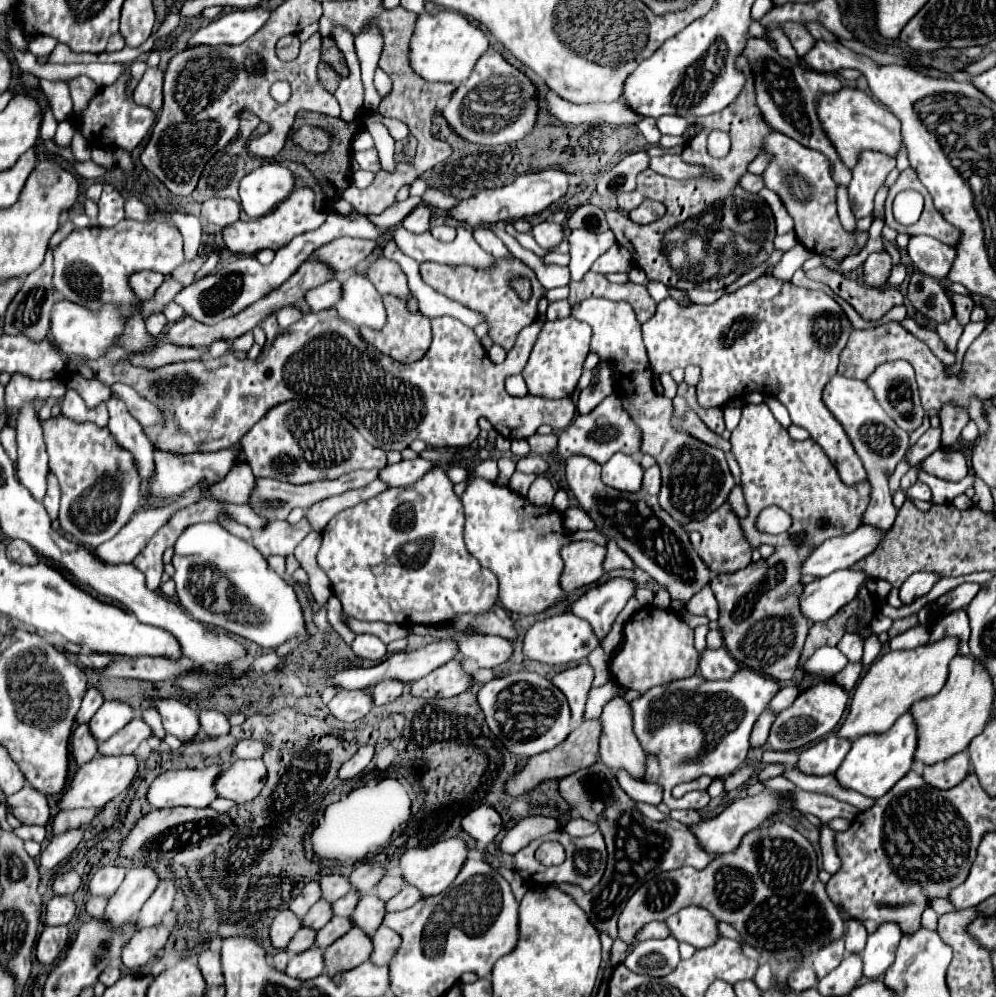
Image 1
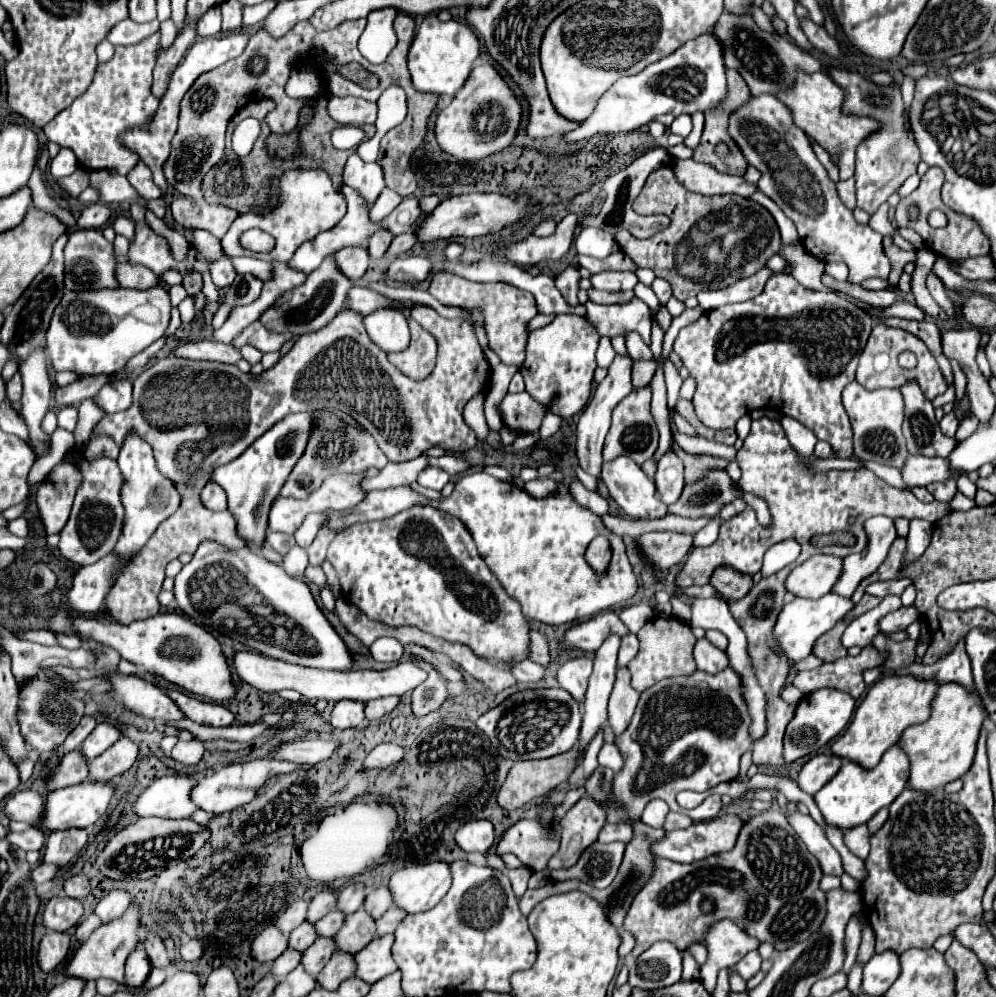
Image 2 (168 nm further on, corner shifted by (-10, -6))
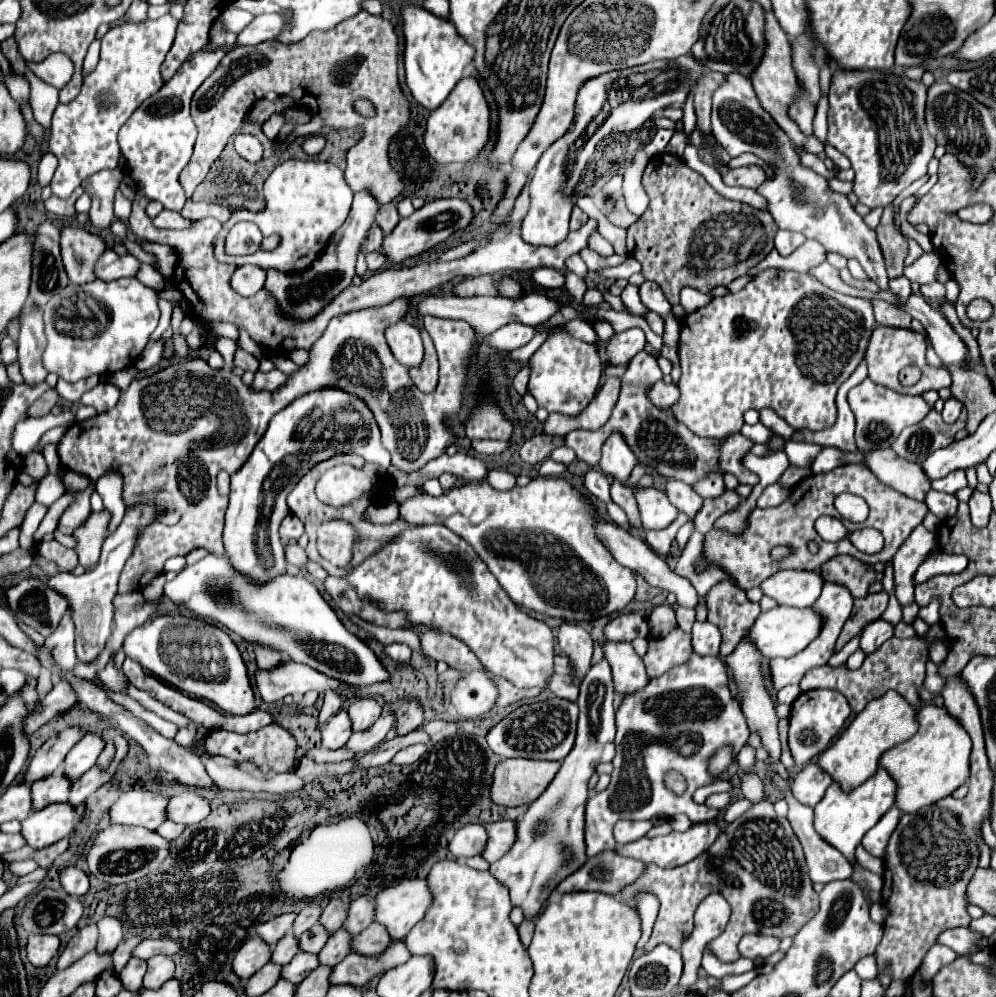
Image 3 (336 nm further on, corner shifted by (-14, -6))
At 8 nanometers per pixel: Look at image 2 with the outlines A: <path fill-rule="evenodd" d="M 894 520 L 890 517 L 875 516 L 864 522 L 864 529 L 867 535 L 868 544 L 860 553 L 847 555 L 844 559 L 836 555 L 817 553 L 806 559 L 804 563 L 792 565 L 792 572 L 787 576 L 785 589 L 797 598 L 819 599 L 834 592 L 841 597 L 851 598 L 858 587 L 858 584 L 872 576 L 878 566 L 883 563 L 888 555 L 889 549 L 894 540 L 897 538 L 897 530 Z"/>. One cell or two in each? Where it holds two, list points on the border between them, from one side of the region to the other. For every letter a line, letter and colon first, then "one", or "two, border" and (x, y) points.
A: two, border (843, 559), (840, 576), (831, 587), (832, 591)

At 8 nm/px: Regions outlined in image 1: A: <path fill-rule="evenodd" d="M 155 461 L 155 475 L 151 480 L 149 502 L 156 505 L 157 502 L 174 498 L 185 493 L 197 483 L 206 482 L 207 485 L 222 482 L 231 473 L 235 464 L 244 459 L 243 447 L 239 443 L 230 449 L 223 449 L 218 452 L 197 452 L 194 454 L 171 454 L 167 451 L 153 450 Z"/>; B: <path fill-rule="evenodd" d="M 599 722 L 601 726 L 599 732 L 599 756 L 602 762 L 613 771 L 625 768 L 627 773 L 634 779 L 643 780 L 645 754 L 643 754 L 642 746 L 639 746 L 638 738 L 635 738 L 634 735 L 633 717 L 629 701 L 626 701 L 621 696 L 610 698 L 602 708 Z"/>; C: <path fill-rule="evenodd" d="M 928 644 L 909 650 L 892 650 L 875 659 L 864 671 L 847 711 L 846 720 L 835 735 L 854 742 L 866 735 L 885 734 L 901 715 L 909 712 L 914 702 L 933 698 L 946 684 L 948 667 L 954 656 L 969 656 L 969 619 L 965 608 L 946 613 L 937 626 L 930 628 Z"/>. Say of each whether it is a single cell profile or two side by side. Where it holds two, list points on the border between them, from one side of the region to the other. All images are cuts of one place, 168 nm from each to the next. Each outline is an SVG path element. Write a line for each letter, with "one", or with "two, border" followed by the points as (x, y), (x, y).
A: one
B: one
C: two, border (928, 644), (939, 641), (944, 637), (952, 637), (957, 643), (957, 654)

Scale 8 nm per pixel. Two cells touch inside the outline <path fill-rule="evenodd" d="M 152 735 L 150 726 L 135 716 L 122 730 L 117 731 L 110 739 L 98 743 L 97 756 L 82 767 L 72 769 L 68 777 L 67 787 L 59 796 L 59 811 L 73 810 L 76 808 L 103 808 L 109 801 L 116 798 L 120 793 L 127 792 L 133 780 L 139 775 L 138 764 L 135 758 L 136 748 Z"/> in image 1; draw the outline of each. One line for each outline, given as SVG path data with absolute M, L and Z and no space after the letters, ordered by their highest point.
M135 716L130 723L126 724L122 730L117 731L110 739L98 743L97 754L107 756L133 755L138 745L148 740L152 735L150 726L141 719L141 716Z
M97 754L92 761L82 767L72 769L68 777L67 787L59 796L59 811L76 808L103 808L120 793L127 792L133 780L139 775L138 764L133 755L107 756Z

